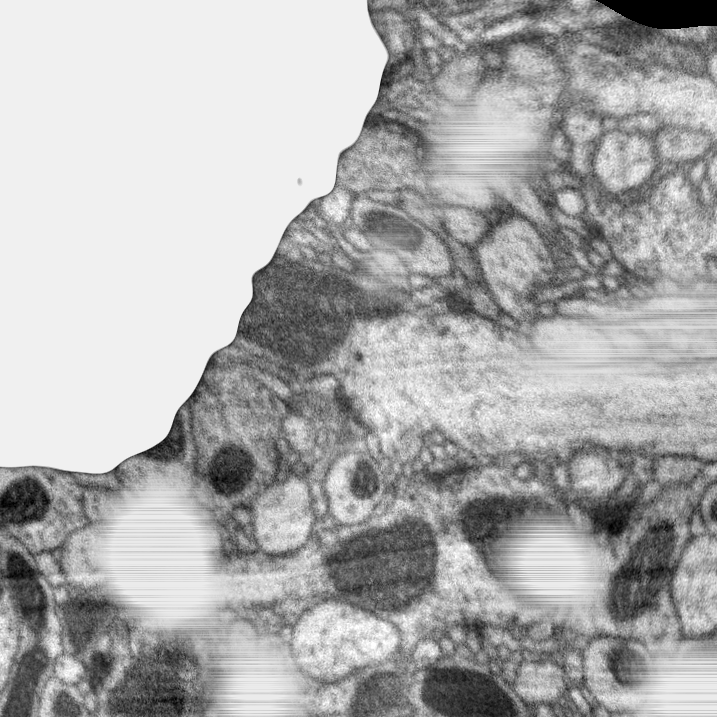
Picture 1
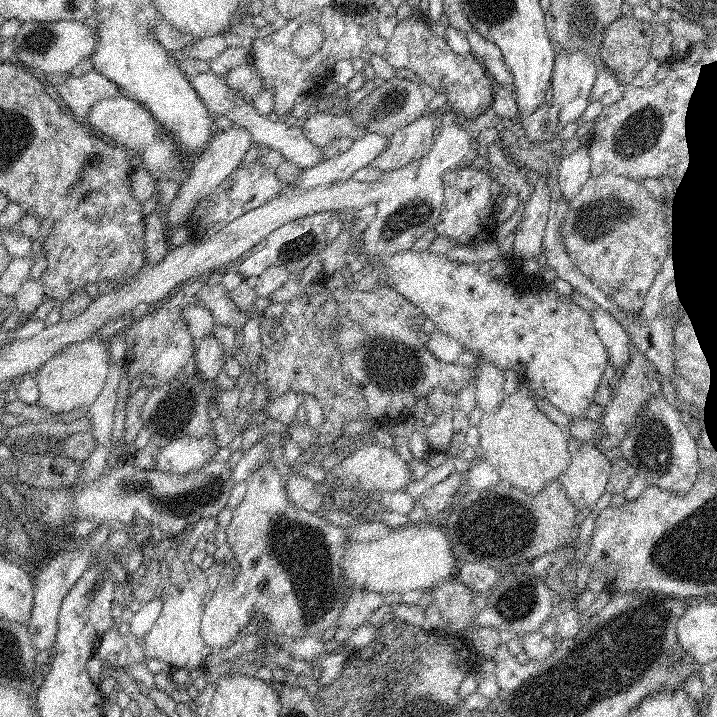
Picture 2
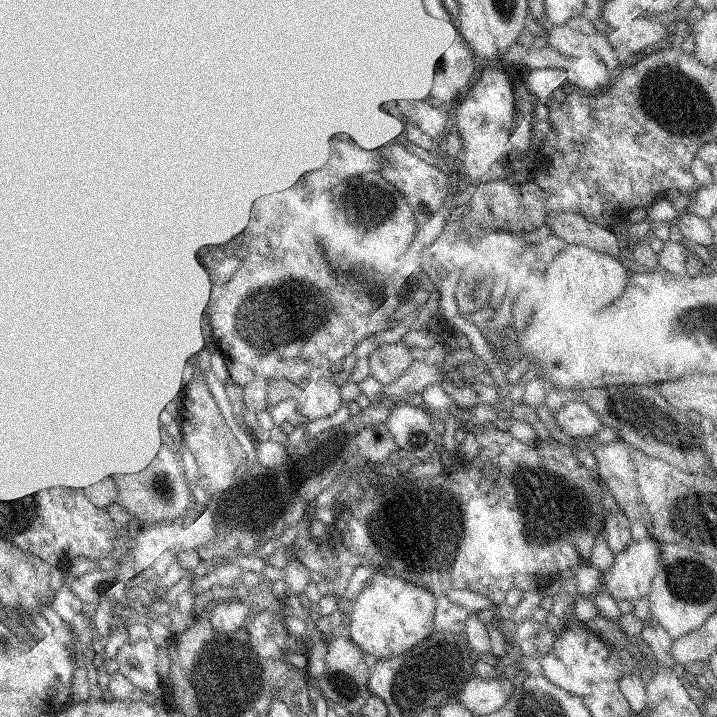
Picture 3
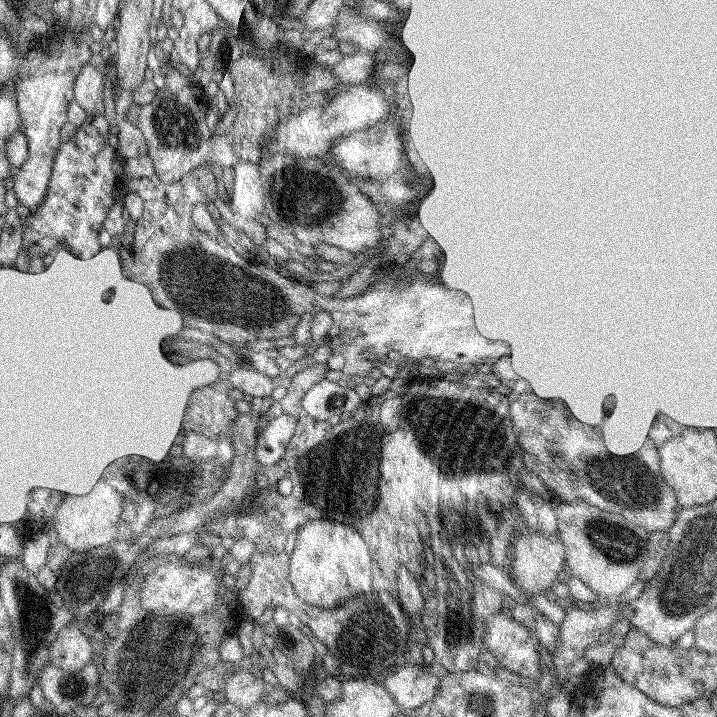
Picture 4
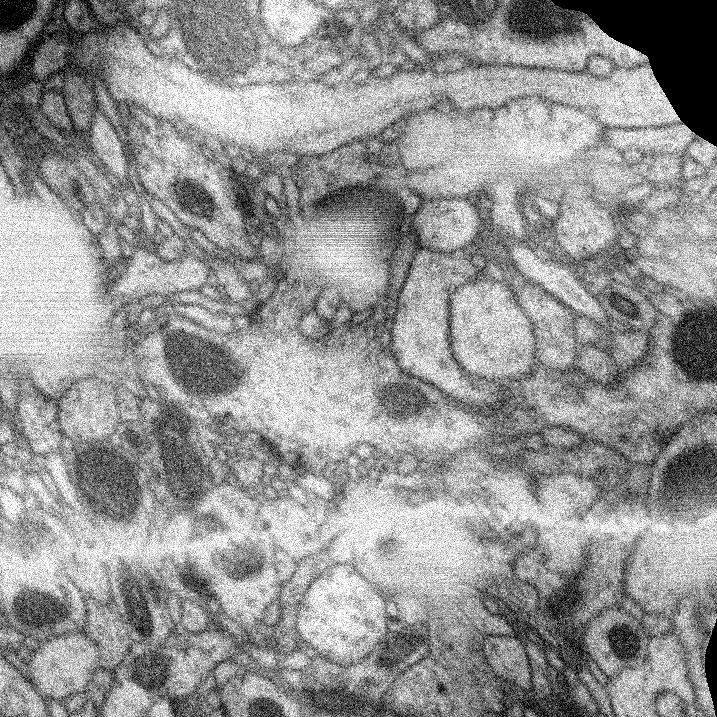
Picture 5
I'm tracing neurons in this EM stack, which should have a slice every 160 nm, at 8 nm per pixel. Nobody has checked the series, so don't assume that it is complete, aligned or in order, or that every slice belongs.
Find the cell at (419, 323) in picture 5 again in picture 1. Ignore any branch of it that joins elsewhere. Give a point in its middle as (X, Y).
(517, 258)

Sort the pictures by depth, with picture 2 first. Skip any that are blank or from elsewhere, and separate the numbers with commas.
2, 3, 4, 1, 5

